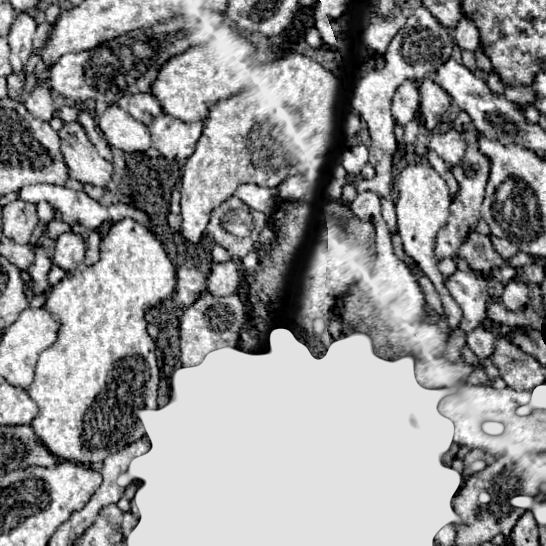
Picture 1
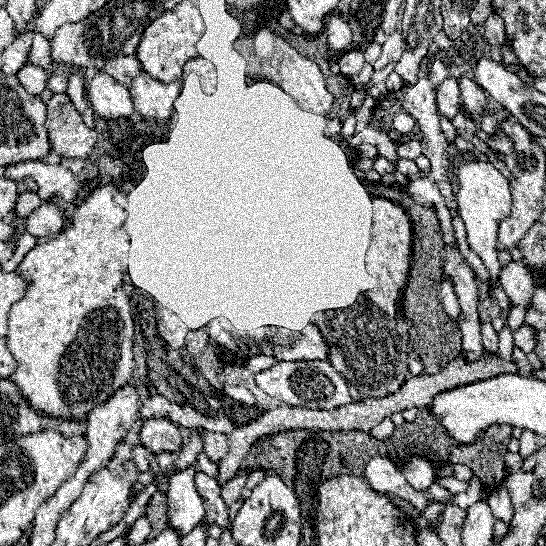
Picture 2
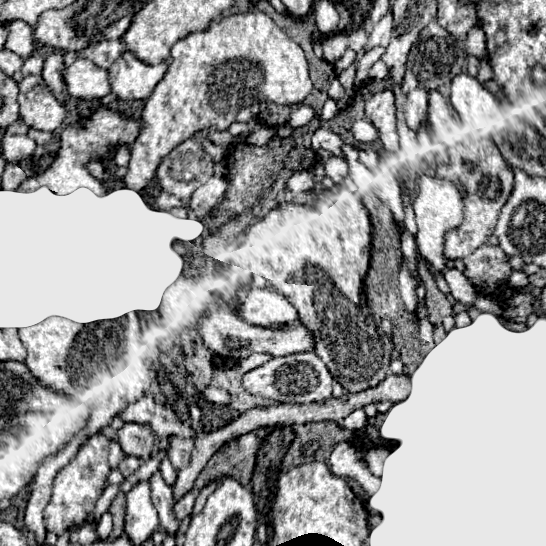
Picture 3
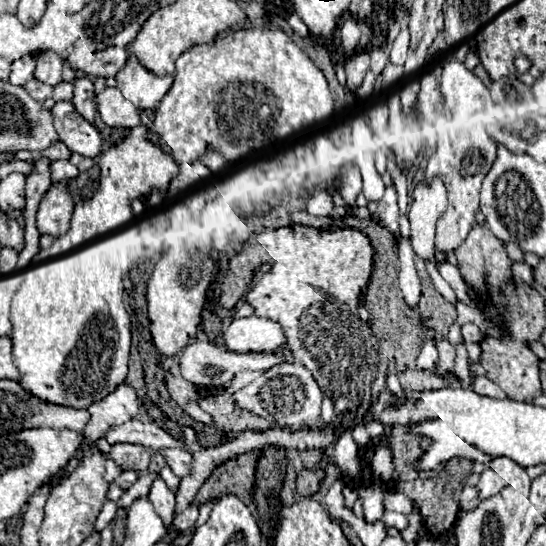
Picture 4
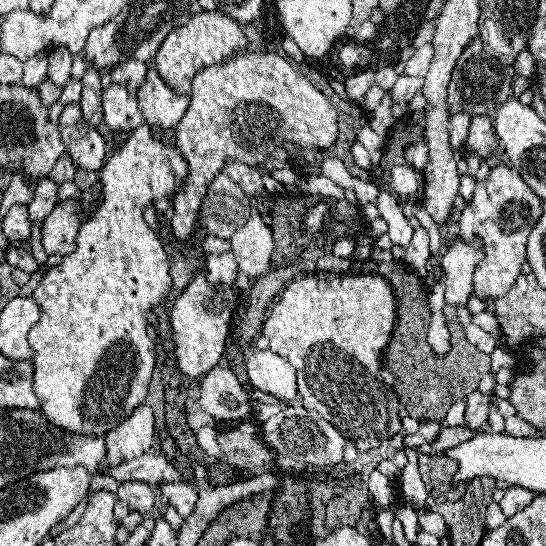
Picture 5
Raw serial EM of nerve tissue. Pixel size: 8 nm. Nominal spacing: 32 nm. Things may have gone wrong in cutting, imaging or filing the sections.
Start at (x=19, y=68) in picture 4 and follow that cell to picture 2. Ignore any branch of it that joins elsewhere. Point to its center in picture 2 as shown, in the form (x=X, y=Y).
(x=16, y=57)

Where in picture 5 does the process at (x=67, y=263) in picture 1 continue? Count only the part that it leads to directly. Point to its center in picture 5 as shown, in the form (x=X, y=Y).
(x=60, y=228)

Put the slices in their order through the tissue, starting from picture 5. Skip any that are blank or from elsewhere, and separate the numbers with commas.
5, 4, 3, 2, 1

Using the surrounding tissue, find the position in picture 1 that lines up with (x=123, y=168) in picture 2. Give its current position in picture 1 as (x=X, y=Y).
(x=140, y=199)

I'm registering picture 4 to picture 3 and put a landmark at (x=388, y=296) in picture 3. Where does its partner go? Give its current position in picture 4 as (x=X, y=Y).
(x=388, y=299)

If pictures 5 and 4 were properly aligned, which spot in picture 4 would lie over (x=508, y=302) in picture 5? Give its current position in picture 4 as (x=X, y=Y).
(x=465, y=251)

